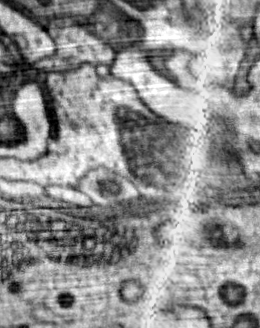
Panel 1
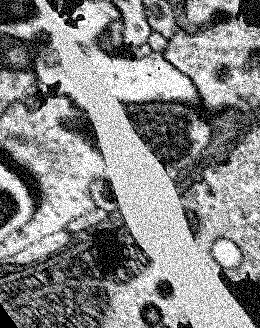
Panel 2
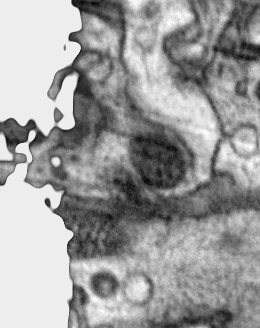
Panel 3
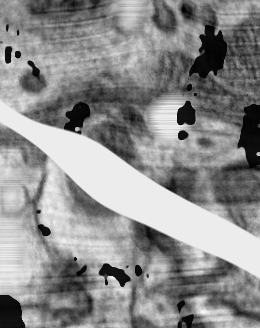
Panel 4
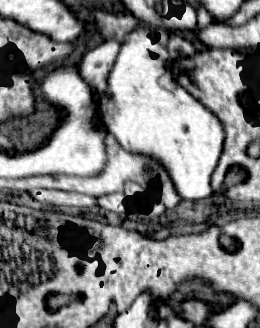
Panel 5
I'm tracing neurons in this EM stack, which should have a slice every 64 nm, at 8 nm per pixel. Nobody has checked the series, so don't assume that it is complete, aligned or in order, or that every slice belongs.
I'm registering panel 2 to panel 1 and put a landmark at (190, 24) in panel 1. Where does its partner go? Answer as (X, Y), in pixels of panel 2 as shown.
(100, 1)

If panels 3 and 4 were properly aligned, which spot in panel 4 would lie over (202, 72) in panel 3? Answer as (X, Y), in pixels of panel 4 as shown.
(50, 278)

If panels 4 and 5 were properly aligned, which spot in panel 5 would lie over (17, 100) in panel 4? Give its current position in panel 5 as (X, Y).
(246, 228)

